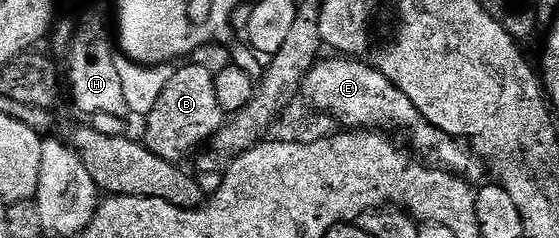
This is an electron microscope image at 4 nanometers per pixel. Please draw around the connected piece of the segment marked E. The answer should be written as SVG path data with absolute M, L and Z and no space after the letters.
M350 56L330 57L334 58L323 57L314 63L314 67L306 73L306 79L302 81L301 93L304 98L306 94L307 100L316 109L323 110L326 114L331 114L342 125L339 127L349 128L351 131L376 130L379 132L394 132L390 130L394 130L399 126L400 129L406 130L411 144L423 154L421 157L429 160L435 167L449 170L451 174L457 174L459 178L464 178L471 184L481 183L483 181L481 178L487 177L487 167L477 154L467 149L459 139L440 132L431 122L424 120L422 113L412 104L412 100L408 100L408 96L404 96L404 92L400 92L400 88L396 88L396 84L389 82L373 65L365 66L362 60L355 60Z

